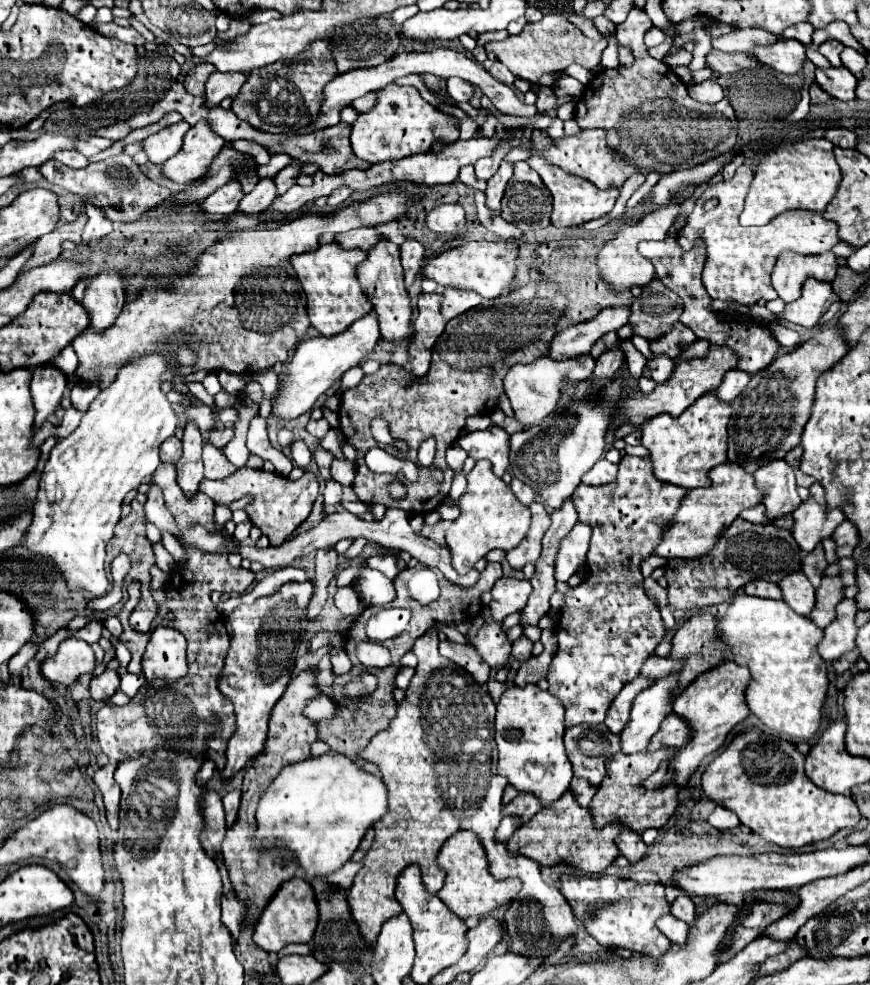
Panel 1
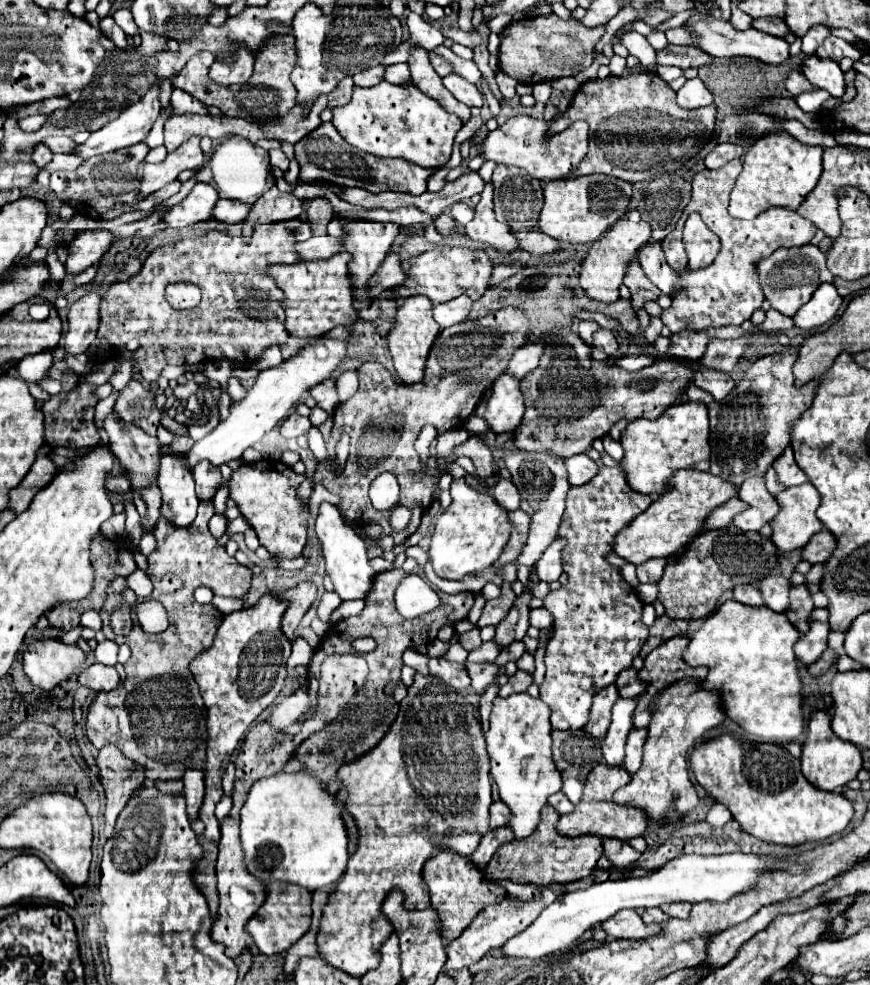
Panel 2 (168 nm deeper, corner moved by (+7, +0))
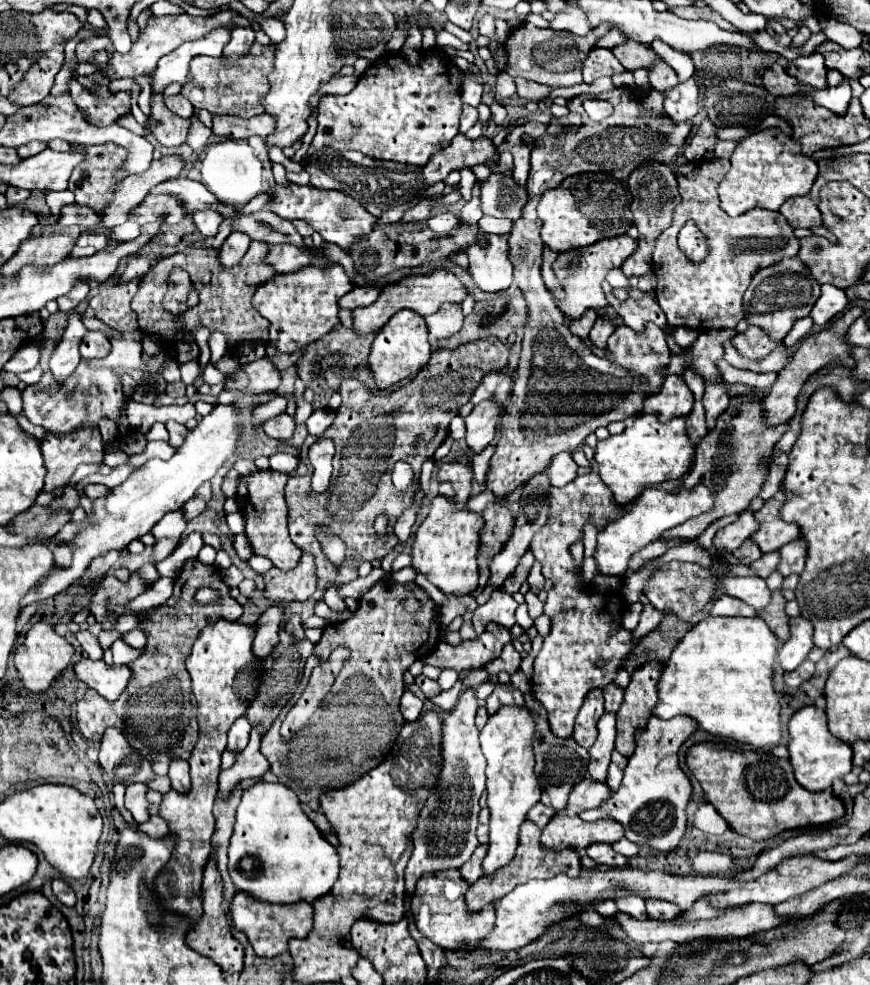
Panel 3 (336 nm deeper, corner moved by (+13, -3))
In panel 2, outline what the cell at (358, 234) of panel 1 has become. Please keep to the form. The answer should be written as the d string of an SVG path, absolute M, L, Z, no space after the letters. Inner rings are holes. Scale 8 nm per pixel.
M319 235L319 237L311 237L303 243L295 243L295 253L303 259L303 261L317 261L317 259L329 259L335 253L345 251L341 239L335 239L331 235Z

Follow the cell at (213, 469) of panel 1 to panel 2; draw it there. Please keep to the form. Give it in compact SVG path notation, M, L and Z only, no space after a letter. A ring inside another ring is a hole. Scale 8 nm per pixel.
M201 461L201 463L197 463L193 477L195 477L195 491L197 491L199 501L211 501L213 493L217 493L219 485L221 485L219 469L209 469L209 465L205 461Z

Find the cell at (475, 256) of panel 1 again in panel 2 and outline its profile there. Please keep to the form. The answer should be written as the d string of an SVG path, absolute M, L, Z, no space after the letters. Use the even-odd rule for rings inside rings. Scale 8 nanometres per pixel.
M435 247L417 257L405 259L401 263L401 267L403 267L403 273L407 275L407 279L397 287L397 293L393 289L393 299L423 295L423 297L431 299L431 303L445 303L445 301L459 297L461 293L469 295L473 301L477 301L485 293L487 283L491 279L491 271L493 271L493 265L491 265L489 257L485 255L485 251L479 251L479 249L473 251L467 247Z

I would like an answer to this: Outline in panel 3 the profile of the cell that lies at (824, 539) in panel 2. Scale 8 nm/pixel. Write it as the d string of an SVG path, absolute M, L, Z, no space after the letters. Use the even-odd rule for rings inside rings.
M795 540L791 544L785 544L781 550L781 562L779 562L779 572L783 576L789 576L789 574L801 574L803 568L805 568L805 560L807 560L807 542L805 540Z

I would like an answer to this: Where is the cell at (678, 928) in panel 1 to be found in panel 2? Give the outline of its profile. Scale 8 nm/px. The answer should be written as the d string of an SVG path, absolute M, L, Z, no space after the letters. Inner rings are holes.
M653 907L653 909L645 909L645 913L641 915L641 919L645 923L665 923L669 917L659 907Z

